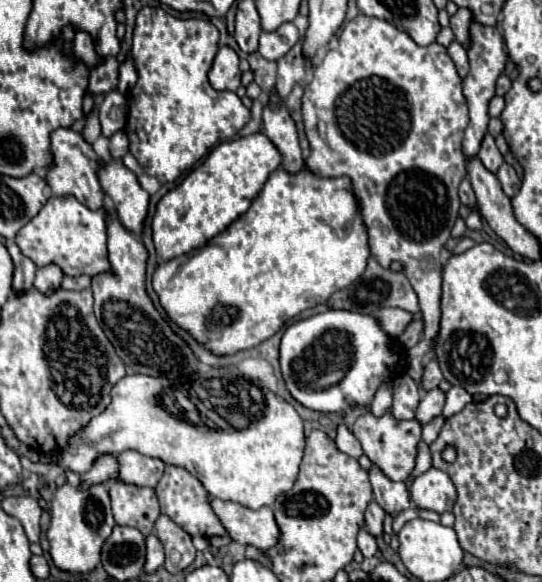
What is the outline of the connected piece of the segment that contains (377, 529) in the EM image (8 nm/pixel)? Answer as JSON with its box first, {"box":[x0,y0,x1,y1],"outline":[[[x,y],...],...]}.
{"box":[365,501,385,537],"outline":[[[371,501],[365,511],[367,533],[371,533],[373,537],[381,537],[383,535],[383,519],[385,519],[385,511],[375,501]]]}

